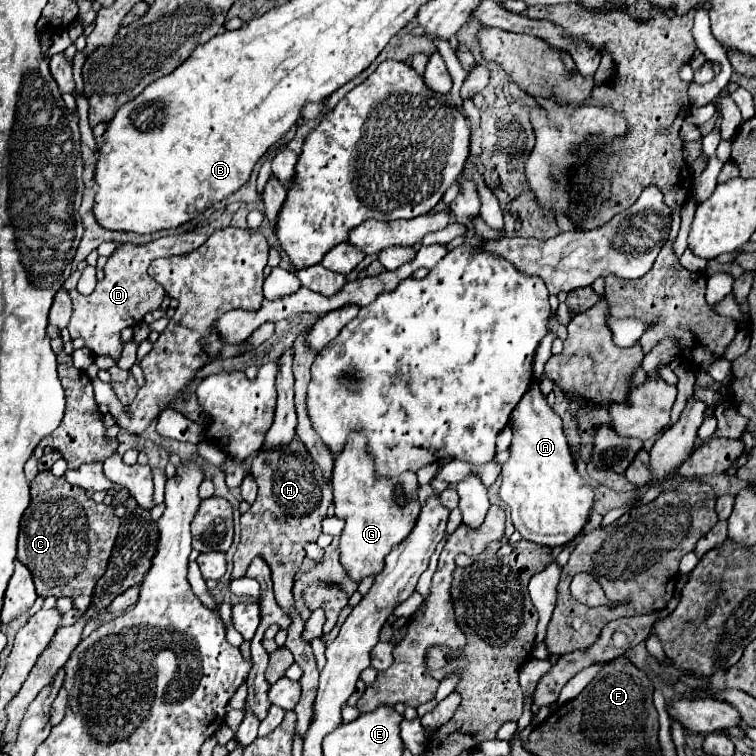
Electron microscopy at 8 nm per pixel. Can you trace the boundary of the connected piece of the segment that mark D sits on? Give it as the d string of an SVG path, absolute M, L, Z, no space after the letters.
M180 233L180 235L172 235L172 237L160 237L146 245L134 245L134 243L120 245L118 251L112 257L108 257L108 263L104 267L106 275L102 281L98 281L96 289L90 295L82 295L76 289L70 291L74 313L68 323L68 331L70 331L72 339L82 337L86 347L92 353L110 355L114 361L120 361L120 351L122 351L120 331L140 323L148 311L158 309L166 295L162 285L158 285L148 275L150 263L158 257L176 257L176 255L194 251L204 241L206 241L204 235Z

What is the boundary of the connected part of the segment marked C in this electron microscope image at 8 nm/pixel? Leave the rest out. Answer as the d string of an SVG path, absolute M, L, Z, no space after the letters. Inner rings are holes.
M40 471L30 487L32 501L20 525L18 561L30 569L38 595L66 595L74 599L78 609L86 611L96 581L108 567L120 519L110 505L96 503L86 497L84 489L64 483L62 477L54 477L50 471Z

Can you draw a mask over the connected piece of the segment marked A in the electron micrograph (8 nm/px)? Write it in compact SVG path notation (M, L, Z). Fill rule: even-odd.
M538 381L530 385L526 395L520 399L520 403L512 411L510 427L514 431L514 437L510 445L510 457L502 465L500 499L510 507L512 523L524 539L538 543L542 547L560 547L572 541L584 529L584 523L588 521L588 511L592 509L592 503L594 503L594 493L592 489L588 489L586 481L578 475L566 435L562 431L562 419L548 405L546 395L540 391Z

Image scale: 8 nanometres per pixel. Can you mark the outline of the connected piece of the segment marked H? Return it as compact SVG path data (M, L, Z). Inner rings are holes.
M294 437L294 443L290 443L290 447L286 447L286 451L268 453L262 449L258 453L258 457L254 457L250 471L252 471L252 477L260 489L258 489L258 497L256 497L254 505L240 517L240 543L234 553L232 579L246 577L246 569L250 567L254 557L262 557L268 563L268 567L272 569L276 601L282 607L282 611L292 619L292 623L288 627L286 647L292 651L296 663L304 671L304 675L300 679L302 697L294 707L294 713L298 715L296 733L304 735L306 727L310 725L312 703L314 703L314 695L318 689L318 665L316 665L316 657L312 653L310 643L302 637L304 621L302 621L298 609L294 607L292 587L294 587L294 577L300 571L302 561L306 557L304 545L314 543L318 539L318 535L322 533L320 523L326 517L326 509L332 503L332 487L330 487L330 483L326 483L322 479L322 471L318 471L318 467L314 465L310 455L306 453L304 443L298 437ZM278 519L288 521L288 523L278 525Z

